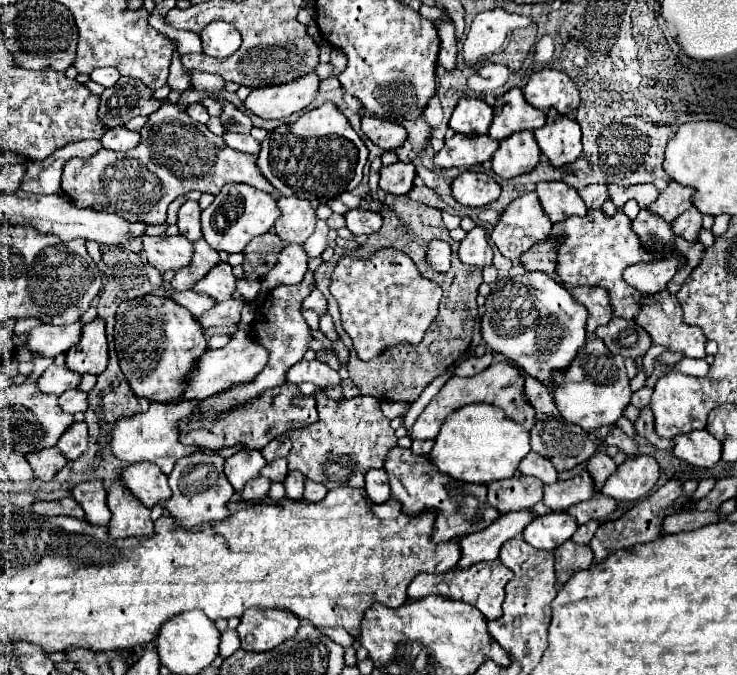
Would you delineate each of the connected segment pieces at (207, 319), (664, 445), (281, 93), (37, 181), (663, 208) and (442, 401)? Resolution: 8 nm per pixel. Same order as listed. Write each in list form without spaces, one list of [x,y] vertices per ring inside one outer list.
[[[228,299],[218,303],[216,307],[212,307],[210,311],[202,313],[202,317],[198,317],[198,323],[202,325],[202,329],[208,327],[224,327],[224,325],[234,325],[240,321],[240,311],[242,311],[244,303],[238,299]]]
[[[644,409],[644,411],[640,411],[640,417],[638,417],[638,421],[634,423],[634,427],[636,427],[636,433],[640,435],[640,437],[644,437],[644,439],[648,439],[652,445],[656,445],[658,449],[672,449],[672,439],[660,439],[658,435],[656,435],[656,431],[654,431],[654,415],[652,415],[652,411],[650,409]]]
[[[310,73],[284,85],[252,89],[244,99],[244,107],[262,119],[284,119],[306,109],[316,97],[318,85],[316,73]]]
[[[86,139],[86,141],[78,141],[78,143],[68,143],[66,147],[52,153],[48,159],[28,161],[24,179],[20,183],[20,191],[40,193],[40,195],[58,193],[64,163],[72,157],[90,157],[100,149],[102,149],[100,139]]]
[[[670,181],[668,187],[658,195],[658,199],[648,207],[648,211],[652,211],[654,215],[660,215],[662,219],[666,219],[670,223],[680,213],[684,213],[692,207],[692,203],[690,203],[692,193],[694,193],[692,187],[684,187],[676,181]]]
[[[504,359],[504,361],[492,363],[488,369],[484,369],[482,373],[476,373],[472,377],[458,377],[458,375],[450,377],[446,381],[446,385],[438,391],[438,395],[434,395],[432,401],[426,405],[422,415],[416,419],[410,437],[412,439],[422,439],[422,441],[436,439],[444,419],[452,411],[456,411],[456,409],[460,409],[464,405],[470,405],[470,403],[490,403],[490,405],[496,405],[496,407],[504,409],[506,415],[516,419],[528,431],[534,425],[534,407],[528,403],[528,399],[524,395],[524,375],[512,363],[508,363]]]

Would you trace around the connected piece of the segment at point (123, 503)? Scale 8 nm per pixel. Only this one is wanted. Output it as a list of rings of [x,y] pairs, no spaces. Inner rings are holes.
[[[114,481],[108,487],[106,503],[112,511],[112,519],[108,523],[112,539],[146,537],[152,533],[154,523],[150,519],[150,509],[144,507],[130,491],[126,491],[124,483]]]

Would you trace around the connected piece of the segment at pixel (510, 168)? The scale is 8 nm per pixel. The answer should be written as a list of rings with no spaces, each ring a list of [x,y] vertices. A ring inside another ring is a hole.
[[[520,131],[500,141],[500,147],[492,155],[492,171],[498,177],[510,179],[532,171],[538,165],[540,147],[532,131]]]

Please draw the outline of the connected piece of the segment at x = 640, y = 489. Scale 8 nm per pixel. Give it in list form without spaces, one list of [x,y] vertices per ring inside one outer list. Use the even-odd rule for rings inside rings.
[[[636,455],[626,459],[608,477],[602,493],[618,501],[638,501],[648,495],[660,477],[660,467],[654,457]]]

